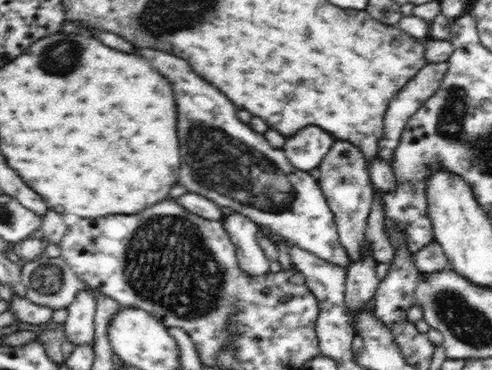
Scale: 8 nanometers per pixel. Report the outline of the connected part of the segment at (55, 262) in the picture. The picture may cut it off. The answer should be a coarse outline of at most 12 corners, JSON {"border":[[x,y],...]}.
{"border":[[61,257],[25,261],[26,298],[68,309],[87,287]]}

